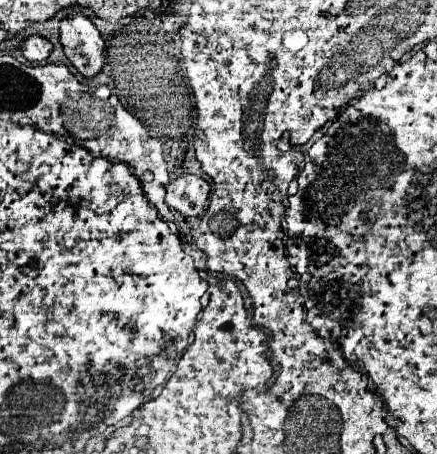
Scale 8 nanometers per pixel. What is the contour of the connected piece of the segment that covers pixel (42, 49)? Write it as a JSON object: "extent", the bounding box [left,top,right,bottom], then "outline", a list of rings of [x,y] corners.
{"extent":[21,34,53,62],"outline":[[[33,34],[33,36],[27,36],[27,38],[23,40],[21,50],[23,50],[23,56],[25,56],[27,60],[31,60],[31,62],[41,62],[41,60],[45,60],[45,58],[51,54],[53,46],[49,44],[47,38]]]}

